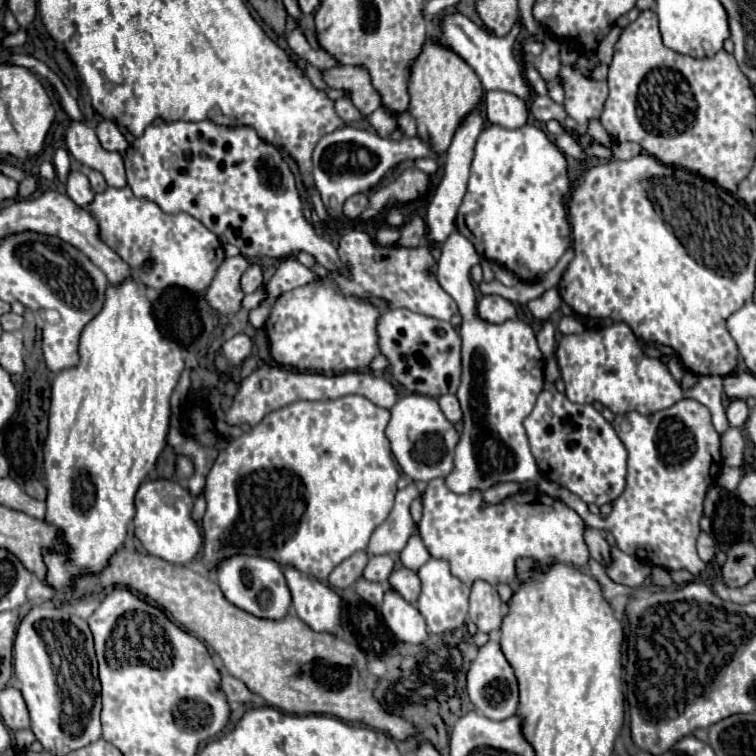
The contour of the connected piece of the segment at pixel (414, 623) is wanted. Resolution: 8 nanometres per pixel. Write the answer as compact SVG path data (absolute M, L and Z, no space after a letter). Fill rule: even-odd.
M391 587L385 591L380 614L403 643L423 643L427 639L425 619L419 609L407 603L397 591L391 591Z

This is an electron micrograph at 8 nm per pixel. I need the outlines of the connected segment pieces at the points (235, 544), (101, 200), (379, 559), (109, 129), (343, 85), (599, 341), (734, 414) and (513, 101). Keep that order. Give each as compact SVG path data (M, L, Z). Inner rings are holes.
M349 395L347 399L335 399L335 401L315 401L315 403L297 401L297 403L291 403L287 407L281 407L281 409L269 413L251 431L233 439L227 445L227 449L223 449L217 455L217 459L207 475L207 483L205 483L205 491L203 491L205 503L207 503L207 511L205 511L203 521L201 521L201 527L203 527L201 561L203 561L203 567L209 571L215 571L219 567L219 563L223 559L229 559L231 555L257 555L257 557L275 559L279 565L291 565L297 571L301 571L303 575L309 575L309 577L323 581L343 559L351 557L357 551L363 551L367 547L369 537L375 531L375 527L379 527L387 519L387 515L393 507L393 497L397 493L399 469L397 469L395 459L391 459L389 439L385 437L387 423L389 423L389 409L383 409L383 407L371 403L369 399L365 399L365 419L363 419L363 397Z
M107 187L107 191L95 193L95 199L87 205L95 215L99 227L99 239L107 243L137 275L139 283L165 289L183 287L191 293L205 291L225 259L225 251L215 233L187 213L167 215L161 207L149 199L139 199L129 187ZM145 261L151 261L151 269L143 269Z
M375 555L367 561L367 565L363 569L363 577L367 581L387 585L387 579L389 579L391 571L393 571L393 559L389 555Z
M99 121L95 131L97 131L97 137L99 137L101 145L109 147L109 151L125 153L125 149L129 147L129 143L125 141L125 137L121 135L119 127L113 121Z
M333 67L323 71L323 79L331 89L349 89L351 97L357 101L357 109L363 115L373 113L381 103L375 87L371 87L371 77L367 75L365 67Z
M625 323L589 329L583 335L565 335L557 345L555 357L565 381L565 393L575 403L597 401L615 415L625 415L635 409L641 415L651 415L683 399L683 391L669 369L639 349L633 331Z
M733 399L731 405L727 407L729 427L737 427L737 429L741 429L743 423L747 421L747 415L749 415L749 409L747 409L745 401L741 401L741 399Z
M505 91L485 93L487 119L505 129L519 129L529 121L529 109L523 99Z

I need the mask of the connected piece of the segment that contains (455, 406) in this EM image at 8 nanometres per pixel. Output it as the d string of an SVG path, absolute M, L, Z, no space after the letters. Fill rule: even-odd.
M441 395L437 401L439 401L439 407L441 407L443 415L451 423L459 423L461 421L461 409L459 409L459 401L457 401L455 395Z

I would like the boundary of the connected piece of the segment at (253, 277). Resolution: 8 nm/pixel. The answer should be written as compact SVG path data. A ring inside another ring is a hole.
M253 263L253 265L243 273L243 279L239 281L239 285L243 287L243 293L245 293L245 295L257 291L257 289L261 287L261 283L263 283L263 269L261 269L257 263Z

